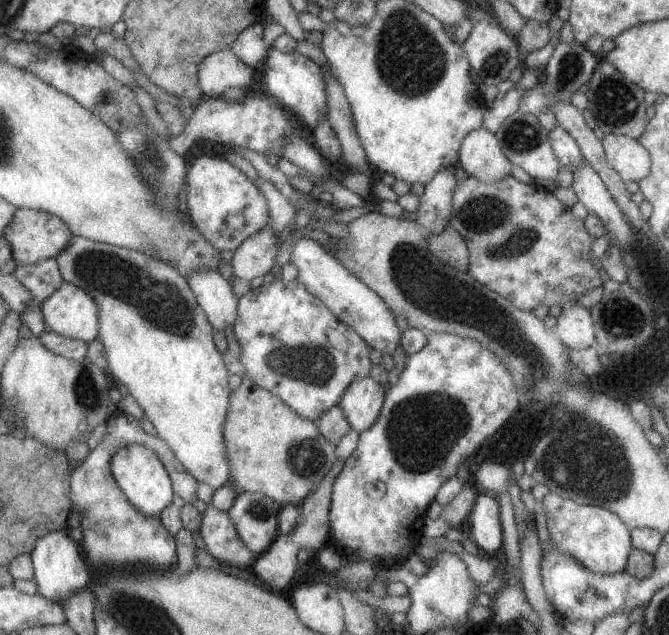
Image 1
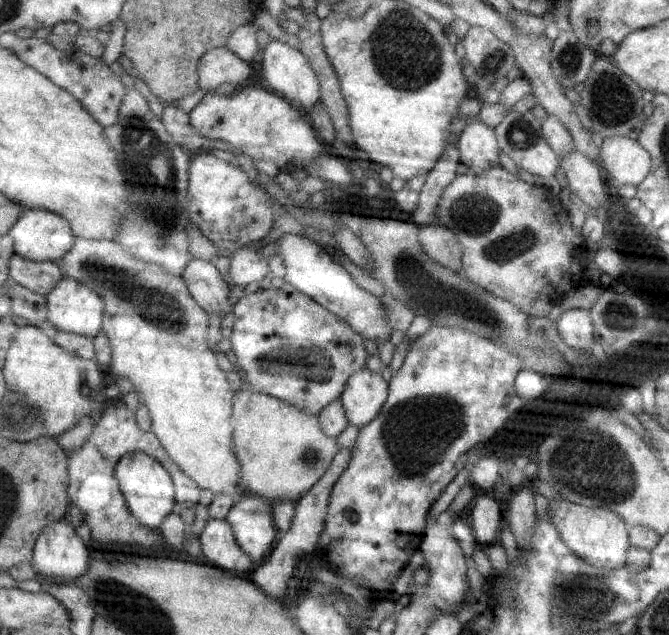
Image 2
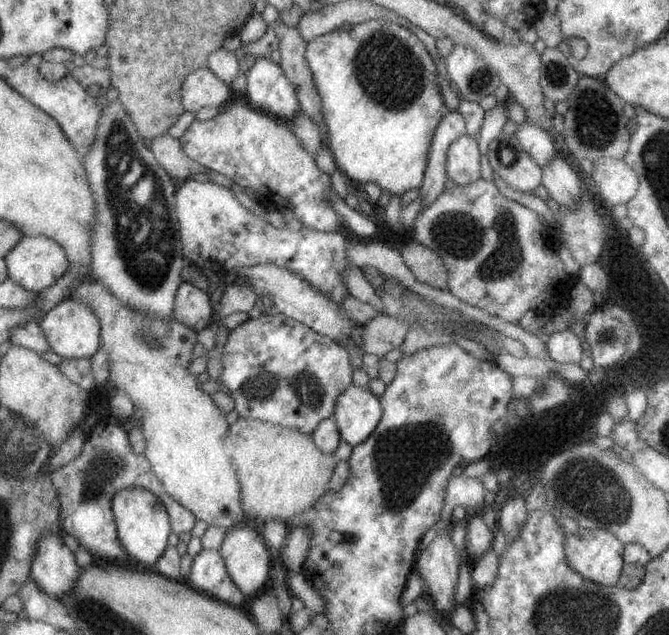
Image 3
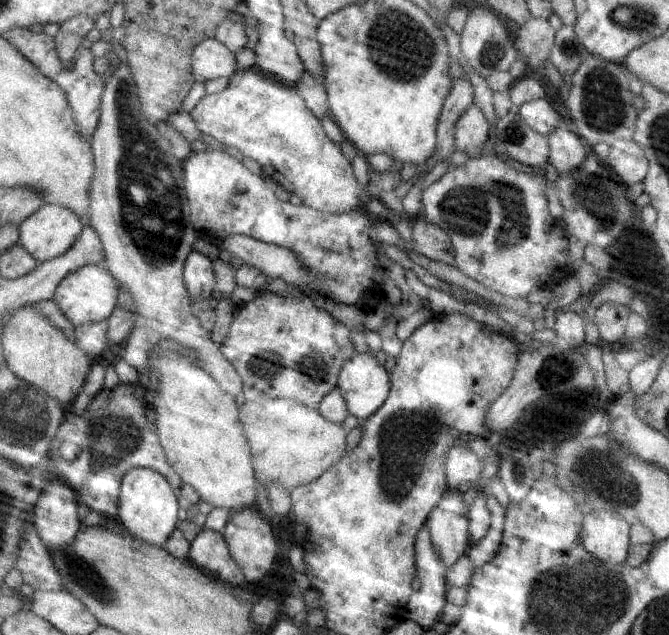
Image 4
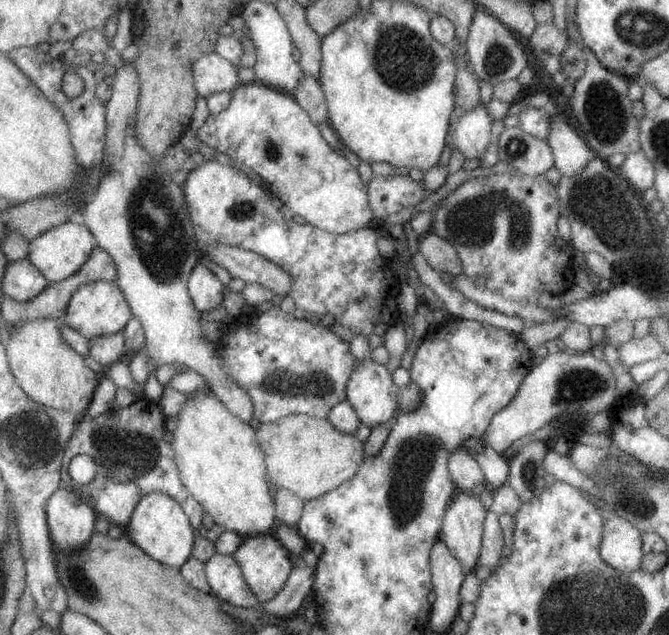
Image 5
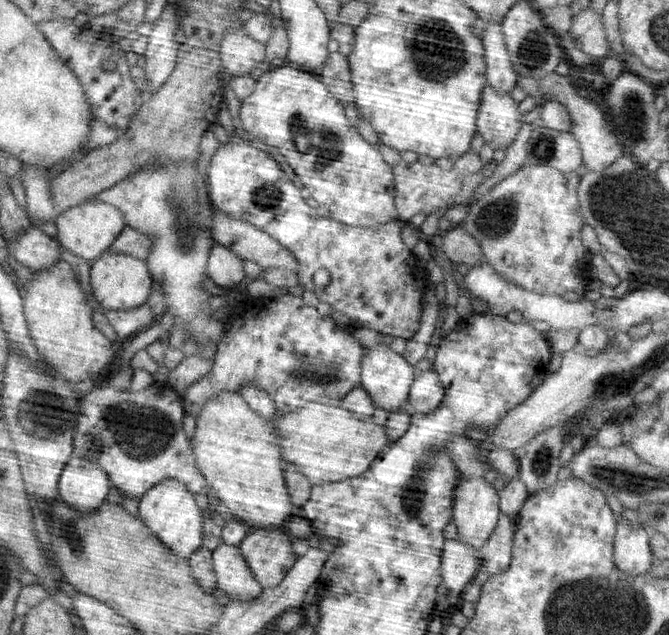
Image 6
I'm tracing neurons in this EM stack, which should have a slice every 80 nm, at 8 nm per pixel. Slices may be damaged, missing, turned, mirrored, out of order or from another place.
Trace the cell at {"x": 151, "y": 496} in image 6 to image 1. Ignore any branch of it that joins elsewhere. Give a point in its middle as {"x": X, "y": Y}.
{"x": 139, "y": 470}

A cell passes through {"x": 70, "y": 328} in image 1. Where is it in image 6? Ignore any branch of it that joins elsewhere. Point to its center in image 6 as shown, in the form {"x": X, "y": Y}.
{"x": 119, "y": 282}

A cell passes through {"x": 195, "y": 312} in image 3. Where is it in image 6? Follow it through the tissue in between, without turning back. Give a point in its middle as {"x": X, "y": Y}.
{"x": 225, "y": 268}

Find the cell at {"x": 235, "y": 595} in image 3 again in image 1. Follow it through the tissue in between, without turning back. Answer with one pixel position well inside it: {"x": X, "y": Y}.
{"x": 218, "y": 531}

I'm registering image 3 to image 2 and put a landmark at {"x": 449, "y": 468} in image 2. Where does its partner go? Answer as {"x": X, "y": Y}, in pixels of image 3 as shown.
{"x": 443, "y": 490}

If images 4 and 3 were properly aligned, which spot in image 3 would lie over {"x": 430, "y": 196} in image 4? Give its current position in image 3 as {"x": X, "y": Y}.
{"x": 419, "y": 218}

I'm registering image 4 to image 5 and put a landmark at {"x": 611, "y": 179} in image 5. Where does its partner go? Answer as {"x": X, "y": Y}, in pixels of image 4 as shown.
{"x": 604, "y": 169}

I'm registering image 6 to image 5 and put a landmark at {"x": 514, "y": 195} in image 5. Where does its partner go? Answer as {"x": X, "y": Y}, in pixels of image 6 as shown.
{"x": 542, "y": 195}

